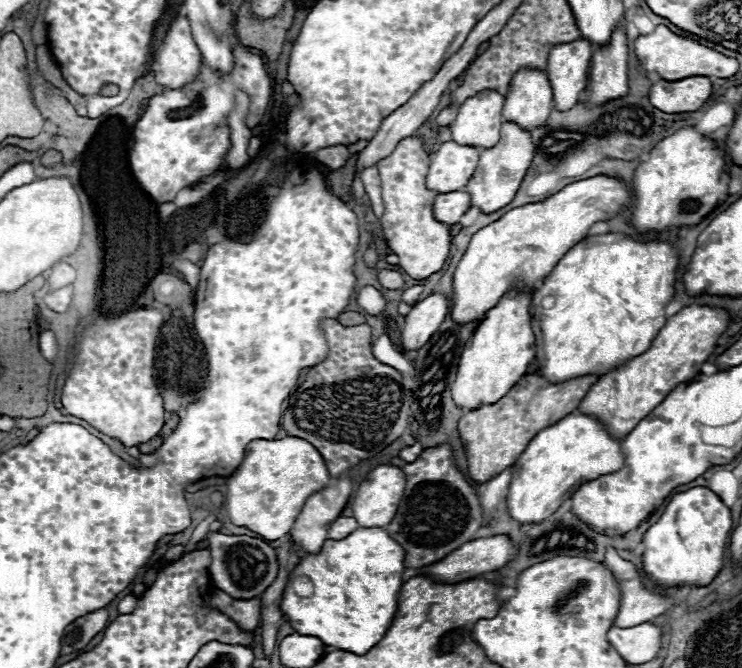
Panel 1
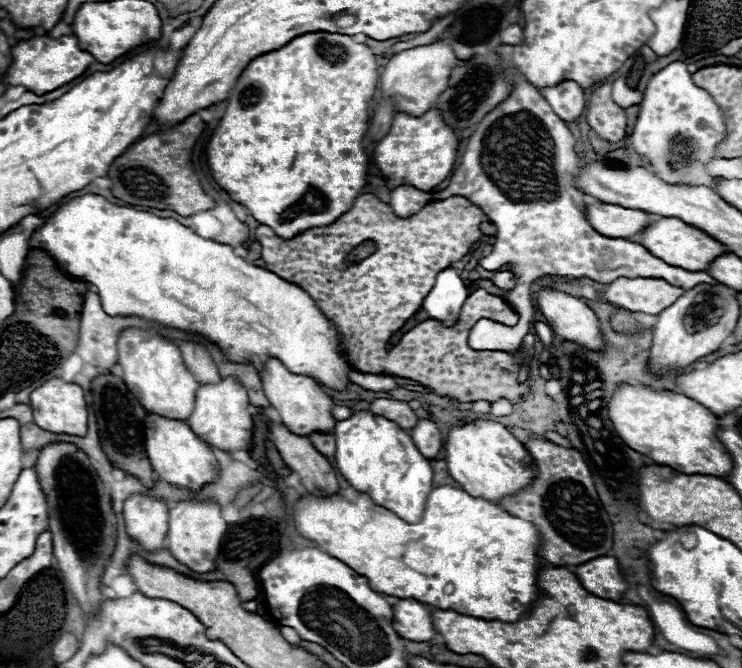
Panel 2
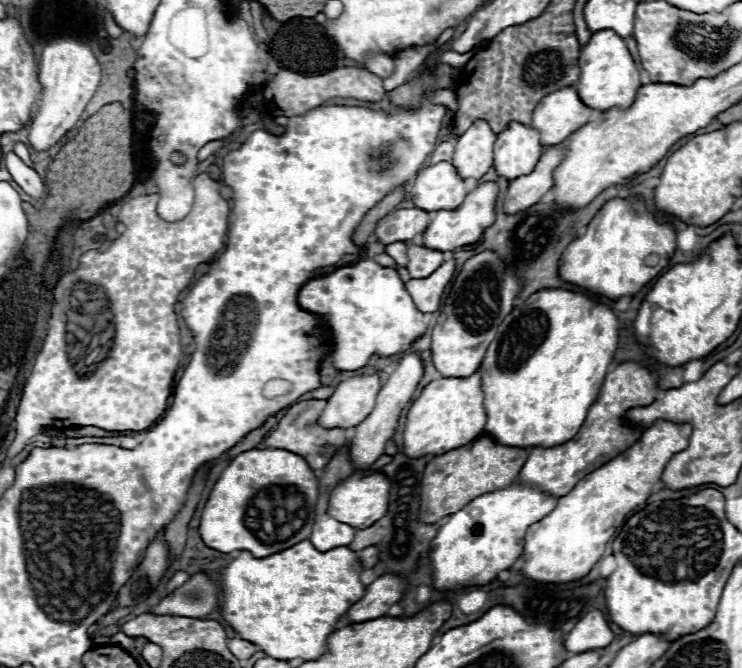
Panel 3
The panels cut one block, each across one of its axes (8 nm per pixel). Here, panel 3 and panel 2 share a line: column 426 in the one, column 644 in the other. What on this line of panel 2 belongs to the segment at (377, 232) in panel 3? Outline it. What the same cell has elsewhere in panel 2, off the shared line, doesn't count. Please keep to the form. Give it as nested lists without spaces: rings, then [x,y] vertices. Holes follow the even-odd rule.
[[[586,204],[586,220],[598,234],[608,238],[632,238],[644,230],[652,218],[654,216],[648,212],[624,208],[618,204]]]

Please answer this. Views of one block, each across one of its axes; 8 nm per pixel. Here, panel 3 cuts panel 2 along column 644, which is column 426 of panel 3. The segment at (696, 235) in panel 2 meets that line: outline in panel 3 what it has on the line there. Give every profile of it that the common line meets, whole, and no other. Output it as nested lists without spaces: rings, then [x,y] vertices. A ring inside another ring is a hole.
[[[486,182],[480,184],[476,190],[472,190],[466,200],[456,208],[456,210],[438,210],[432,214],[432,222],[422,234],[422,246],[430,250],[456,250],[466,244],[474,244],[480,240],[484,230],[494,224],[496,220],[496,198],[498,198],[498,184],[496,182]]]

